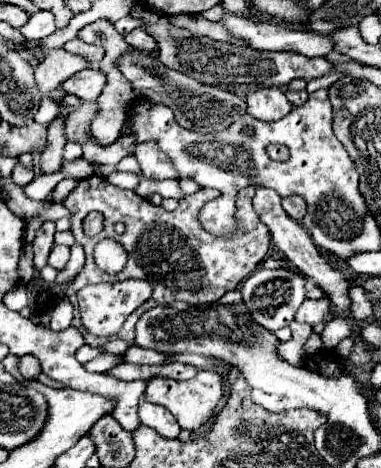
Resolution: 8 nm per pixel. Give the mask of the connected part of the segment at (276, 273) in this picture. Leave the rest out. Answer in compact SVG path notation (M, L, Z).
M283 268L281 270L257 270L241 286L245 306L251 312L253 320L271 332L283 328L283 326L289 326L289 322L295 318L297 308L305 300L305 280L307 278L303 274L283 270Z

